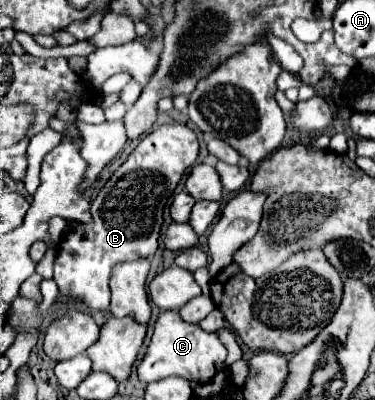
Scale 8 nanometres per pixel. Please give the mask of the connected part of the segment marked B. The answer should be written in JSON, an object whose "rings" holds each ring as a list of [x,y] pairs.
{"rings":[[[180,123],[160,125],[148,133],[130,153],[126,163],[114,171],[110,181],[92,201],[94,223],[72,223],[54,261],[54,281],[68,303],[84,303],[88,309],[108,309],[108,279],[116,263],[138,257],[152,257],[158,249],[162,211],[172,197],[184,171],[198,157],[196,133]]]}

